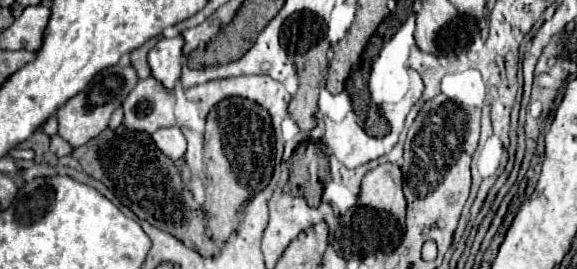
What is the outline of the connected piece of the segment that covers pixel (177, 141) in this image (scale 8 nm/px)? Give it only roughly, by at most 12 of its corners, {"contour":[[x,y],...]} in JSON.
{"contour":[[179,127],[155,131],[153,141],[171,161],[187,151]]}

